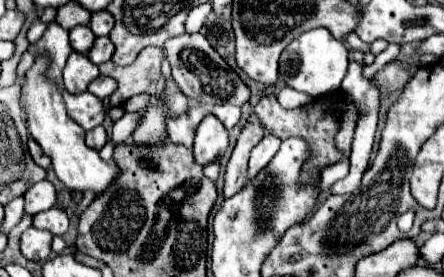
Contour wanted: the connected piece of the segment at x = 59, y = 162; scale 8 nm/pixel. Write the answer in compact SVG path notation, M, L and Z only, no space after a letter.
M37 59L37 63L27 71L25 83L21 85L21 105L27 113L29 133L41 145L45 155L51 157L51 167L67 191L81 195L85 191L93 191L93 195L101 195L101 191L107 191L117 181L119 167L113 159L103 161L95 149L85 145L85 131L67 115L61 91L57 91L57 87L45 79L47 65L49 63L45 59Z

